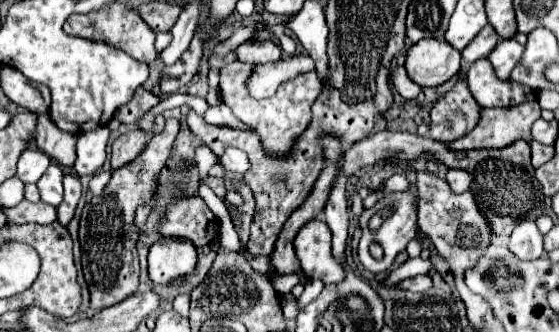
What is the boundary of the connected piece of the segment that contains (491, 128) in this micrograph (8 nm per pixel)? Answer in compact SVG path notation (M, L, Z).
M537 101L521 103L517 107L483 109L479 125L465 137L451 141L453 151L467 149L503 149L513 141L531 141L531 125L541 117Z

